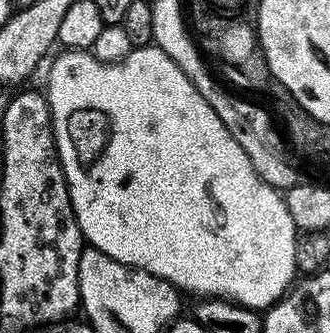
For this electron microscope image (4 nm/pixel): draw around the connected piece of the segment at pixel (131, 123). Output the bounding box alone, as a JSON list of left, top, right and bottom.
[45,44,297,312]

